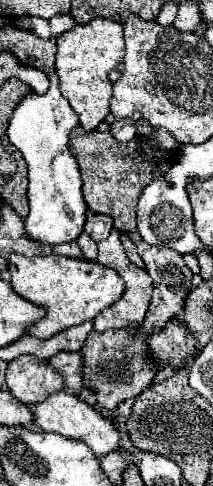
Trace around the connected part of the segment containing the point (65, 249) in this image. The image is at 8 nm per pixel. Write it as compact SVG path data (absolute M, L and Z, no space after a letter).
M72 241L72 243L62 243L62 245L54 245L54 247L52 247L52 253L56 253L56 255L66 255L66 257L82 257L80 247L78 247L76 241Z

